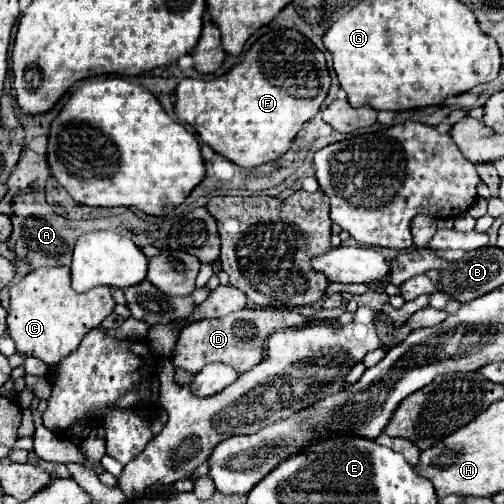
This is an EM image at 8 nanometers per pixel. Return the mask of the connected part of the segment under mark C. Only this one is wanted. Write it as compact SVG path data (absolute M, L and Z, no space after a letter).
M68 266L38 268L10 288L8 334L16 342L18 354L34 356L46 366L56 366L80 346L92 328L98 328L102 320L114 312L114 306L116 302L110 288L100 286L86 294L74 292Z

